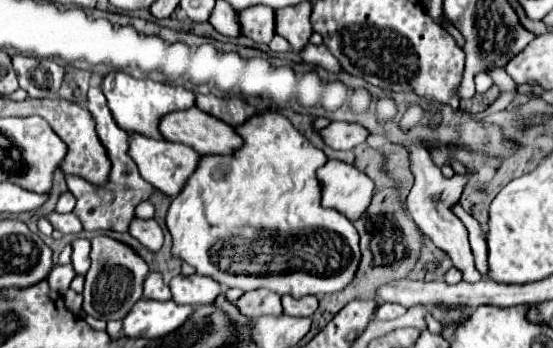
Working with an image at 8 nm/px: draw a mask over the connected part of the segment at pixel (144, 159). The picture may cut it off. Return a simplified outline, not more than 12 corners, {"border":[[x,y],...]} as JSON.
{"border":[[132,133],[140,175],[168,197],[184,189],[200,155]]}

